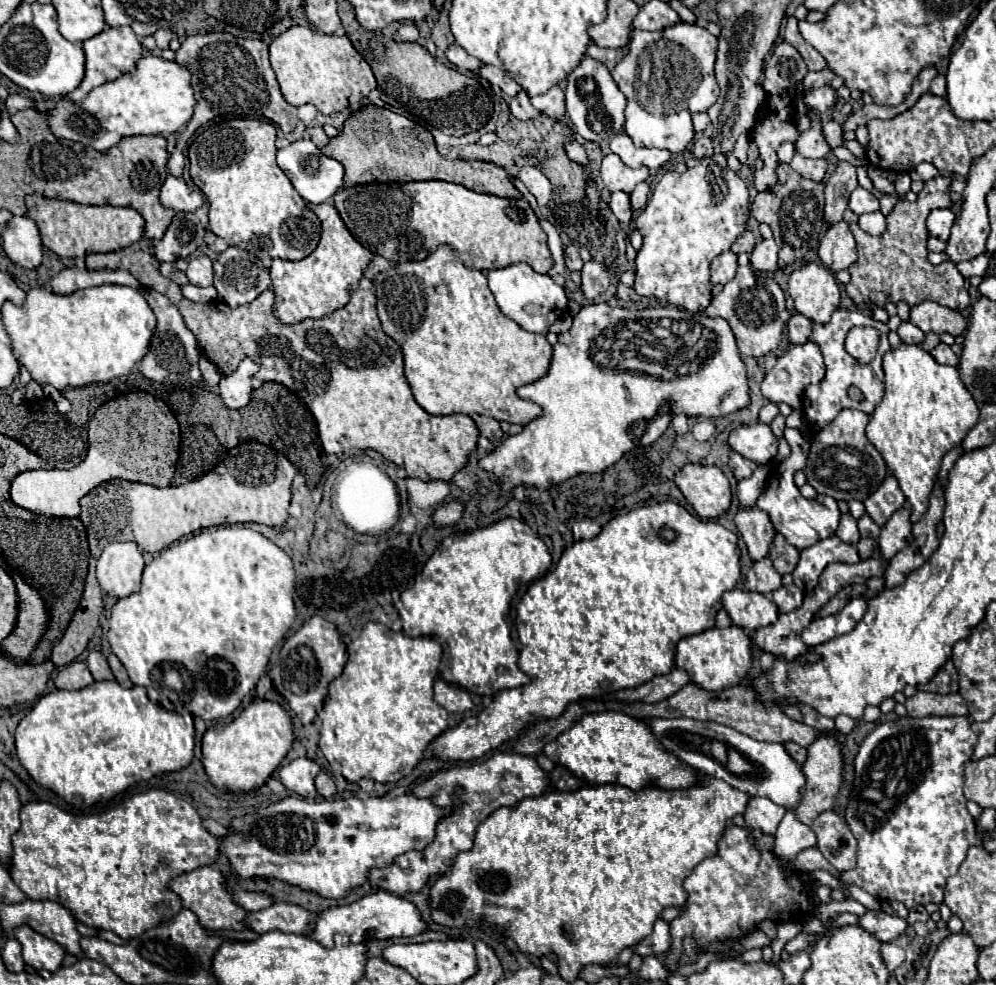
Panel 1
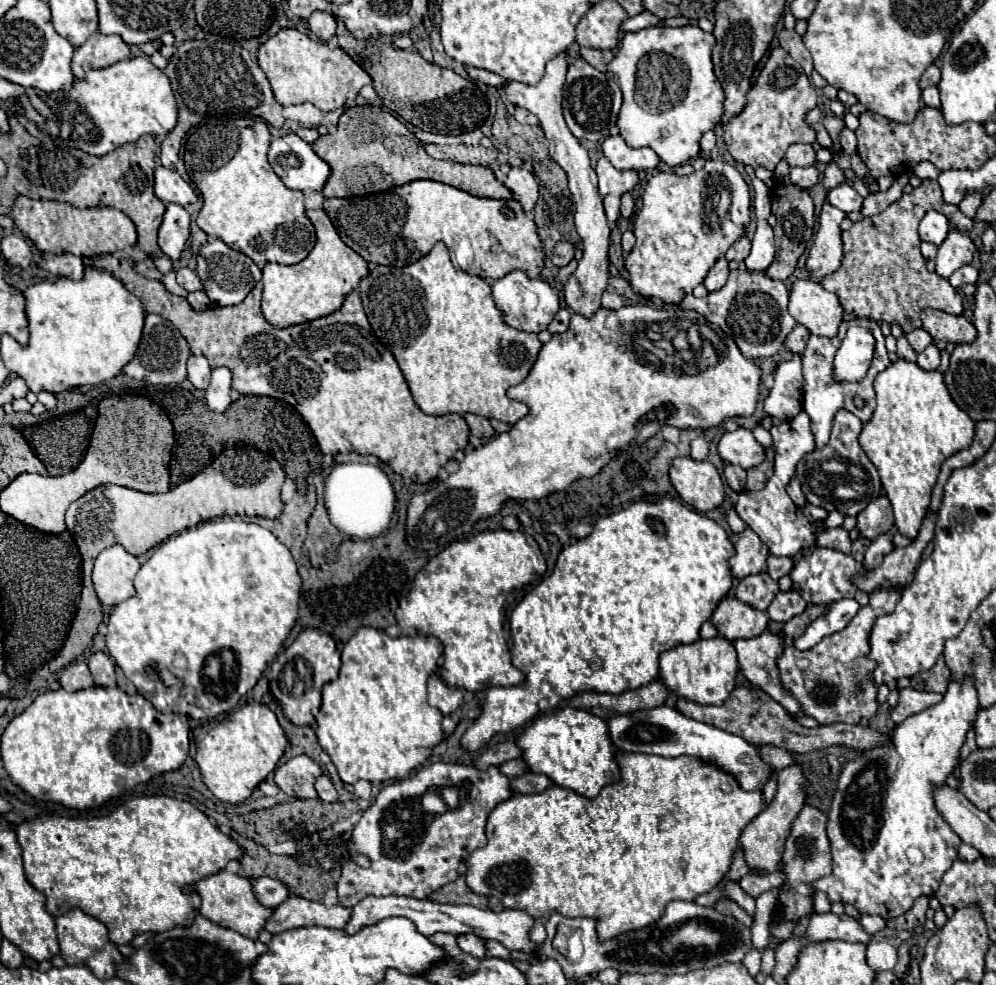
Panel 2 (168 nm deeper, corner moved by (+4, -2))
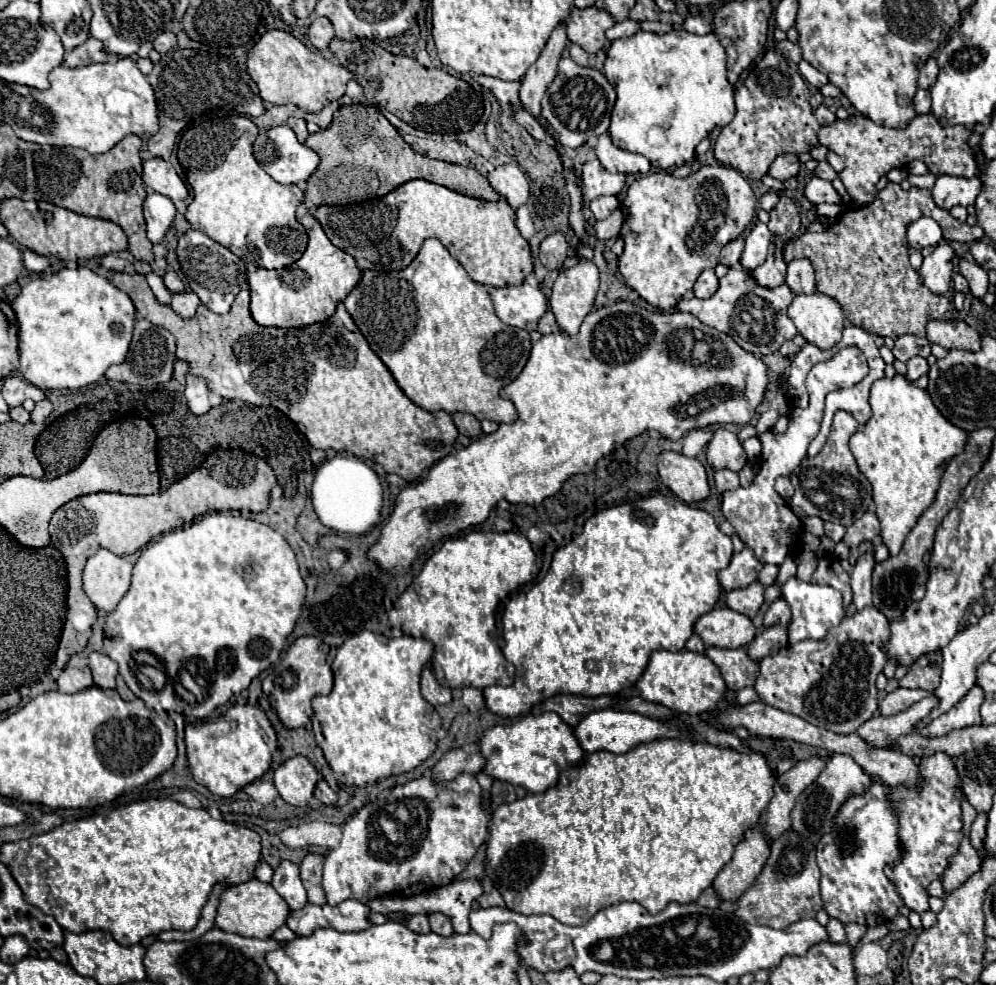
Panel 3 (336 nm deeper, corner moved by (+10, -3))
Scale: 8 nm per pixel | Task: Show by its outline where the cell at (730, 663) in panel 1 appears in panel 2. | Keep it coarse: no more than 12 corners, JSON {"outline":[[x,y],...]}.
{"outline":[[717,636],[659,656],[659,680],[679,698],[723,704],[737,654]]}

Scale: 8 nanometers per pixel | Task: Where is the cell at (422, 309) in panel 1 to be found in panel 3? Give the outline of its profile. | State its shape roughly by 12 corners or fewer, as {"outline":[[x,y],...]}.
{"outline":[[439,239],[343,305],[429,413],[513,423],[529,333]]}

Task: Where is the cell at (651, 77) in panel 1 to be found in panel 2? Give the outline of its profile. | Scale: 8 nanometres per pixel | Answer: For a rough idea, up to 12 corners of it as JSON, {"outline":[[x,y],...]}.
{"outline":[[627,32],[619,134],[669,166],[721,124],[715,38]]}

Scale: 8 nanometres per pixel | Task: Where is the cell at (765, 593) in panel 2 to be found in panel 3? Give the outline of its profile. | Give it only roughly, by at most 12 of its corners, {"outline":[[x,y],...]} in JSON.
{"outline":[[765,585],[725,593],[727,607],[751,619],[765,601]]}

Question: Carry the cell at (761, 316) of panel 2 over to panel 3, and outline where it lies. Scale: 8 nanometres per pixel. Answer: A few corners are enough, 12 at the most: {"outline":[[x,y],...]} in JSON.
{"outline":[[731,267],[709,299],[677,309],[745,351],[775,353],[797,333],[793,291]]}

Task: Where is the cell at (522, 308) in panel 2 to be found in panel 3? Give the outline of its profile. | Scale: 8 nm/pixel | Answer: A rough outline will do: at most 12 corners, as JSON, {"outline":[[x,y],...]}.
{"outline":[[521,283],[491,293],[497,317],[535,331],[547,311],[539,287]]}

